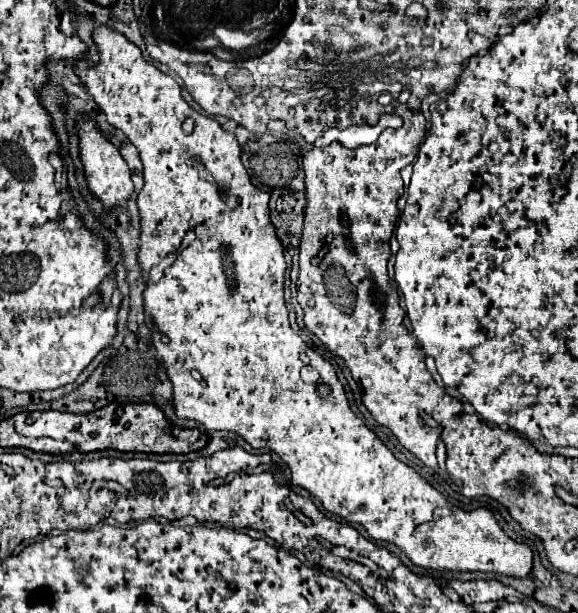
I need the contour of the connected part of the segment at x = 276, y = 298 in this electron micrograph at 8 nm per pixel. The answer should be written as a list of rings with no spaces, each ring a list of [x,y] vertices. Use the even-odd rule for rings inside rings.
[[[100,26],[100,28],[92,34],[92,38],[94,38],[94,42],[96,42],[98,48],[100,48],[100,64],[96,64],[96,66],[92,66],[92,68],[88,68],[88,70],[76,70],[76,74],[78,74],[78,78],[88,86],[88,90],[90,90],[90,94],[94,96],[96,104],[100,106],[100,110],[108,116],[108,122],[110,122],[114,128],[122,130],[122,132],[128,136],[128,140],[136,146],[138,154],[140,154],[140,160],[142,160],[142,164],[144,164],[144,188],[142,188],[142,192],[138,194],[138,208],[140,208],[140,216],[142,216],[142,242],[140,242],[138,260],[140,260],[144,278],[148,280],[150,270],[152,270],[154,266],[158,266],[168,254],[176,254],[176,260],[174,260],[174,264],[172,264],[170,268],[166,268],[166,274],[164,274],[158,282],[148,282],[148,286],[146,286],[146,290],[144,290],[144,314],[146,314],[146,324],[148,324],[150,330],[152,330],[154,346],[156,346],[158,354],[162,356],[162,362],[164,362],[166,372],[168,372],[168,376],[170,376],[170,382],[172,382],[172,386],[174,386],[174,406],[176,406],[176,414],[178,414],[180,418],[192,418],[192,420],[196,420],[196,422],[200,422],[200,424],[204,424],[208,430],[226,430],[226,432],[234,432],[234,434],[242,436],[242,438],[244,438],[252,448],[256,448],[256,450],[260,450],[260,448],[274,450],[274,452],[290,466],[290,470],[292,470],[292,482],[294,482],[296,486],[306,488],[312,496],[316,496],[316,498],[324,504],[324,508],[326,508],[328,512],[342,516],[342,518],[344,518],[346,522],[350,522],[350,524],[362,524],[362,526],[366,528],[366,532],[368,532],[374,540],[384,540],[384,542],[396,544],[396,546],[398,546],[400,550],[404,550],[406,556],[408,556],[416,566],[420,566],[420,568],[438,570],[438,572],[456,572],[456,570],[460,570],[460,572],[474,572],[474,570],[478,570],[478,572],[508,574],[508,576],[518,576],[518,578],[528,576],[528,574],[530,574],[530,568],[532,568],[532,550],[530,550],[526,544],[518,544],[518,542],[510,540],[510,538],[504,534],[504,530],[500,528],[500,524],[496,522],[496,518],[492,516],[492,512],[486,510],[486,508],[478,508],[478,510],[474,510],[474,512],[464,512],[464,510],[460,510],[460,508],[452,508],[452,514],[446,514],[446,516],[438,518],[438,520],[434,522],[434,526],[432,526],[428,532],[422,532],[422,534],[416,532],[416,528],[418,528],[420,524],[430,522],[430,518],[432,518],[432,514],[434,514],[436,508],[446,508],[446,506],[450,506],[450,504],[448,504],[446,498],[444,498],[438,490],[434,490],[418,472],[414,472],[412,468],[408,468],[406,464],[402,464],[400,460],[396,460],[394,454],[384,446],[384,442],[378,440],[378,438],[364,426],[364,422],[350,410],[346,392],[344,392],[342,384],[338,382],[338,376],[336,376],[336,370],[332,368],[332,364],[325,360],[317,351],[313,349],[308,350],[308,346],[304,344],[304,340],[290,328],[288,308],[286,308],[284,300],[286,262],[282,244],[280,244],[276,230],[270,220],[270,209],[268,205],[270,195],[268,195],[268,192],[256,188],[256,186],[250,182],[250,176],[248,176],[246,168],[244,168],[242,162],[240,162],[240,146],[238,146],[238,142],[236,142],[236,136],[234,136],[232,132],[222,130],[220,124],[218,124],[214,118],[206,118],[206,116],[198,114],[196,110],[192,110],[192,108],[184,102],[184,98],[182,98],[182,94],[180,94],[180,86],[176,84],[176,80],[174,80],[172,76],[168,76],[168,74],[162,74],[154,64],[146,62],[146,60],[142,58],[142,52],[140,52],[134,44],[130,44],[120,32],[114,32],[114,30],[106,28],[106,26]],[[186,118],[194,118],[194,120],[196,120],[194,132],[192,132],[190,136],[186,136],[186,134],[182,132],[182,122],[184,122]],[[192,156],[200,156],[200,158],[202,158],[202,162],[206,164],[206,168],[208,168],[210,174],[212,174],[212,180],[210,180],[210,182],[204,182],[204,180],[198,178],[198,172],[196,172],[196,168],[194,168],[192,162],[190,162]],[[220,182],[230,182],[230,192],[228,192],[228,196],[222,196],[222,192],[220,192]],[[188,232],[194,232],[194,234],[196,234],[196,240],[190,244],[190,248],[180,250],[180,244],[182,244],[182,240],[184,240],[184,236],[186,236]],[[306,350],[308,350],[307,355],[310,359],[310,366],[316,369],[319,374],[322,374],[322,378],[319,380],[320,384],[326,384],[326,386],[330,388],[330,394],[328,394],[328,396],[320,396],[320,394],[318,394],[318,388],[316,388],[314,384],[306,384],[306,382],[302,382],[302,378],[300,378],[300,368],[304,366],[300,354],[306,352]]]

